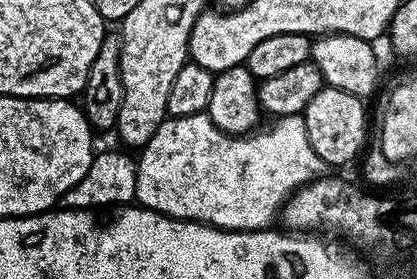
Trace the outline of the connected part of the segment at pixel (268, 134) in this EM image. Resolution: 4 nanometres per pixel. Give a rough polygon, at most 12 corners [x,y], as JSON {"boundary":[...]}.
{"boundary":[[301,115],[229,135],[167,117],[136,200],[264,231],[327,163]]}

